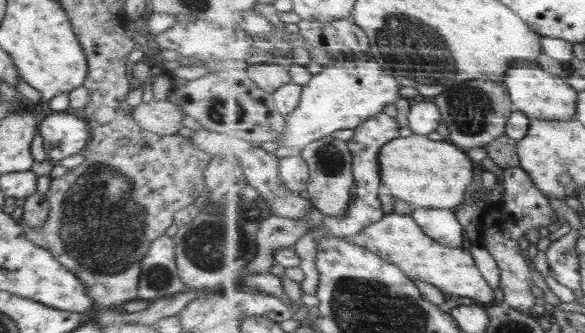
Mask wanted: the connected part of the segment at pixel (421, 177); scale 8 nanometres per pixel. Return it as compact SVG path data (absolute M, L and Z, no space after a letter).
M413 134L407 138L400 137L383 148L380 157L383 167L383 184L393 196L412 204L415 208L454 209L467 200L467 192L475 182L475 169L479 165L469 158L466 150L451 142L450 139L441 142L431 140L428 135Z

